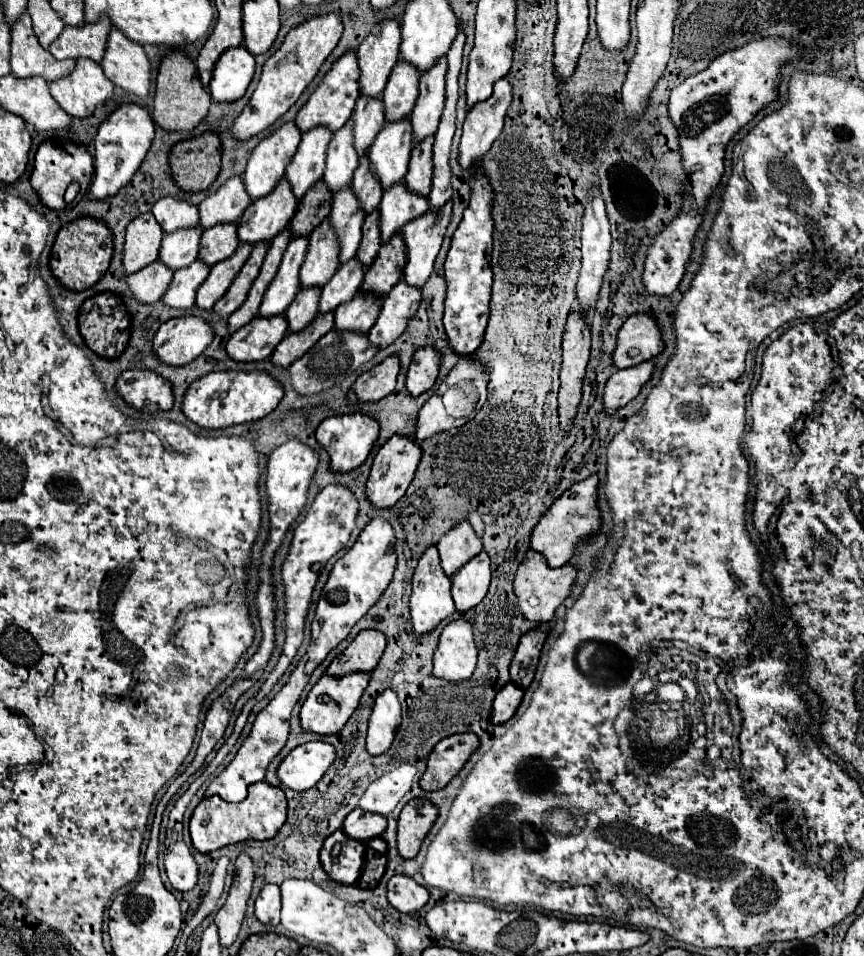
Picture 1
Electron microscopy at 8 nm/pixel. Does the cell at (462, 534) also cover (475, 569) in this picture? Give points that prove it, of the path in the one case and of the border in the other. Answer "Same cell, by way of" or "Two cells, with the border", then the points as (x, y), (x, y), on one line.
Two cells, with the border (450, 577), (483, 550)

